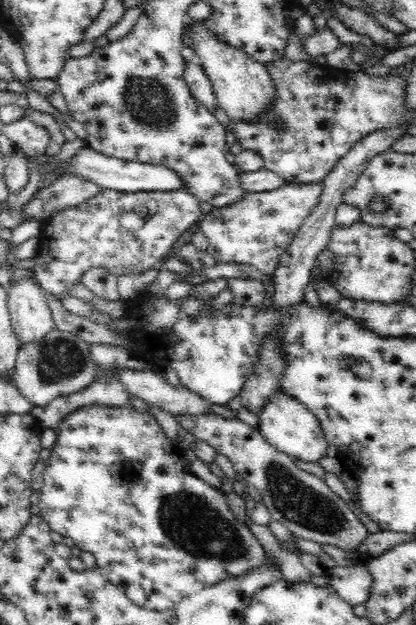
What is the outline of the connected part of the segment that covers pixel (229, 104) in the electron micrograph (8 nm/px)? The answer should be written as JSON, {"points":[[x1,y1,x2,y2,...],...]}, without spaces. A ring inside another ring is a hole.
{"points":[[199,21,192,28,192,39,194,39,194,50,203,62,202,68,212,83,219,109,233,122,252,124,258,120,258,116,268,114,272,110,272,102,276,100,277,91,272,75,265,66,231,46,218,42,203,24,199,24]]}

